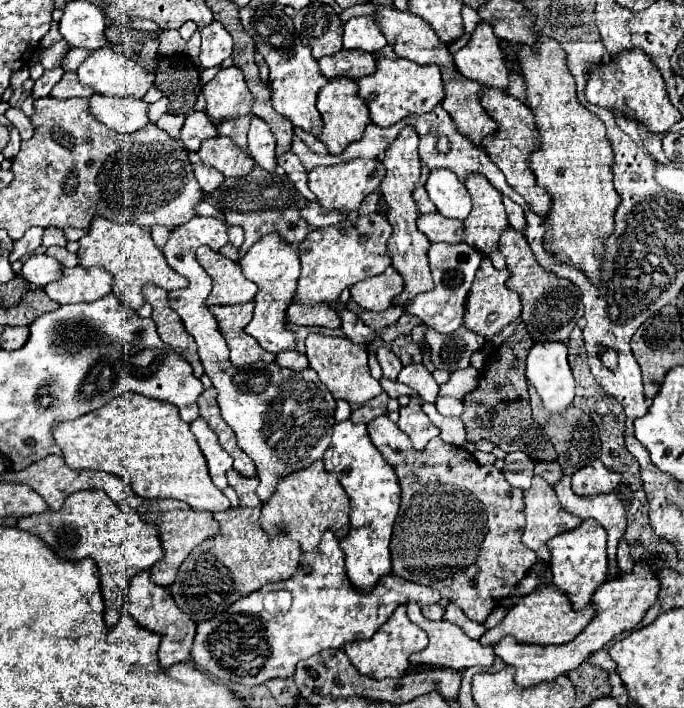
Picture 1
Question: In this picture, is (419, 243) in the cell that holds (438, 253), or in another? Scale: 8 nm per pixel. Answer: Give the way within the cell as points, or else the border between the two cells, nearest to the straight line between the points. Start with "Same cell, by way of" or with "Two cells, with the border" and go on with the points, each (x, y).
Two cells, with the border (407, 312), (407, 306), (410, 305), (415, 296), (430, 292), (434, 288), (428, 261), (428, 251), (432, 243)

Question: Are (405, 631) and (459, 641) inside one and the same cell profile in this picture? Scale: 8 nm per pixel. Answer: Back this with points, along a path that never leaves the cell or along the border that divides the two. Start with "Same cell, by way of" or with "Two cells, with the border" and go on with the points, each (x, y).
Two cells, with the border (406, 605), (406, 613), (408, 613), (409, 620), (414, 625), (422, 628), (428, 636), (428, 646), (424, 650), (409, 656), (411, 666)

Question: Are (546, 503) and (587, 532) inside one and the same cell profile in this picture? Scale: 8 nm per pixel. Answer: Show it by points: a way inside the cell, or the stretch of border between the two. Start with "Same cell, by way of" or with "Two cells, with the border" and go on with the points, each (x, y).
Two cells, with the border (549, 562), (550, 552), (547, 546), (547, 542), (551, 538), (554, 538), (559, 534), (578, 528), (581, 525), (582, 519)

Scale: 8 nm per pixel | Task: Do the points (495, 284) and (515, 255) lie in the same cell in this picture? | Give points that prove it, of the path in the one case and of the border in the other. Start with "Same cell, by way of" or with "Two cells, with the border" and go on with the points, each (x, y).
Two cells, with the border (506, 267), (510, 272), (510, 278), (507, 280), (506, 285), (513, 292), (516, 292), (521, 299), (521, 317)

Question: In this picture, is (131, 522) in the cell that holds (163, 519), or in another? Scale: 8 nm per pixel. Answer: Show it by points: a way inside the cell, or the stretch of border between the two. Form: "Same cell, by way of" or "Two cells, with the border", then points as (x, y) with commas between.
Two cells, with the border (137, 510), (142, 519), (152, 522), (154, 527), (157, 527), (158, 537), (164, 551), (162, 559), (150, 571)

